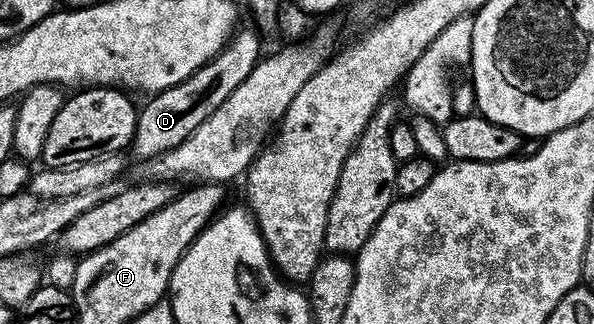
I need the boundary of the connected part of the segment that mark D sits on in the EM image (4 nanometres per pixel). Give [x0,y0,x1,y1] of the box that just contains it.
[131,27,263,162]

